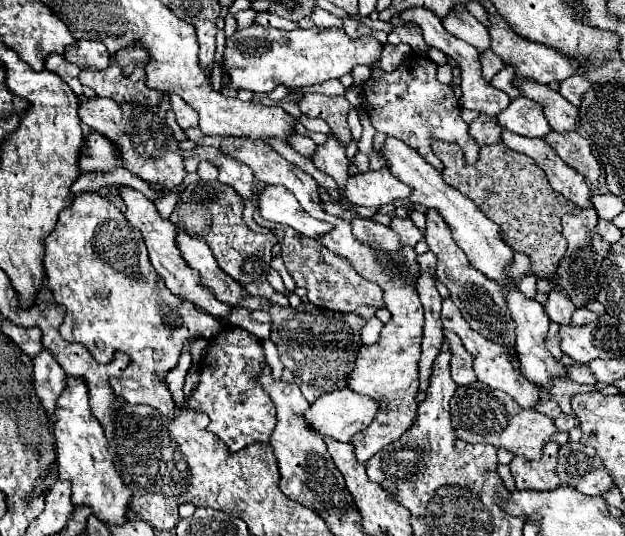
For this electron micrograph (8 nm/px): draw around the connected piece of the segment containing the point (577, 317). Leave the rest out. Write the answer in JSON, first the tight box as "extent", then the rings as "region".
{"extent":[572,308,598,326],"region":[[[582,308],[582,310],[576,310],[574,316],[572,316],[572,322],[578,324],[578,326],[586,326],[586,324],[592,324],[598,316],[594,312],[590,312],[588,308]]]}

